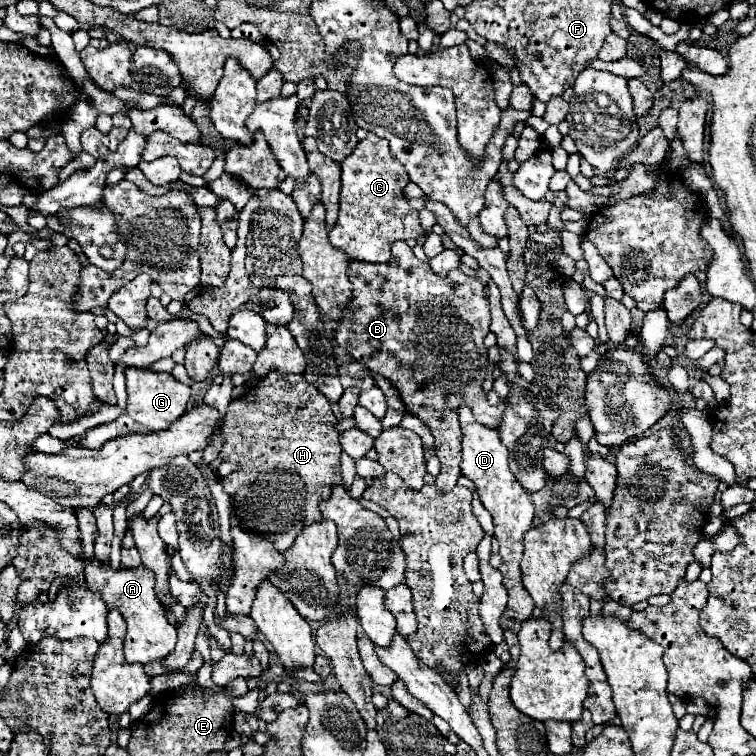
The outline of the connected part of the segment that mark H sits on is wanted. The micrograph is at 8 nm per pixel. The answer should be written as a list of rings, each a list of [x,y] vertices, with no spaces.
[[[270,372],[256,386],[252,386],[242,398],[230,402],[224,416],[222,434],[226,438],[220,456],[238,462],[240,470],[222,478],[224,490],[236,496],[236,514],[246,524],[252,534],[268,536],[280,552],[286,552],[288,546],[296,540],[296,534],[322,518],[318,504],[328,498],[332,486],[342,484],[340,478],[340,436],[334,428],[336,416],[316,386],[308,384],[302,374],[276,374]]]

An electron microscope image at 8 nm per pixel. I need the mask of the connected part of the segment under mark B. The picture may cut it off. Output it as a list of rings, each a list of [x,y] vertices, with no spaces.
[[[406,242],[392,244],[392,258],[386,264],[368,264],[360,260],[350,260],[348,278],[352,282],[352,300],[348,310],[342,312],[342,320],[334,328],[334,338],[340,348],[344,348],[354,360],[366,364],[372,374],[380,374],[394,384],[406,410],[418,416],[434,436],[436,456],[440,458],[440,474],[436,476],[436,488],[450,492],[460,478],[460,424],[458,408],[470,406],[476,422],[498,428],[502,424],[502,414],[506,400],[498,406],[490,406],[482,390],[486,376],[488,354],[484,348],[484,336],[490,332],[490,310],[486,284],[476,276],[468,276],[462,270],[452,270],[446,278],[432,272],[430,264],[420,262]]]

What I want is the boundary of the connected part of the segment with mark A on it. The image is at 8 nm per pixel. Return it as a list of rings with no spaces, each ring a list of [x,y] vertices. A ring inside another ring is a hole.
[[[96,556],[90,558],[90,565],[85,566],[85,583],[92,586],[92,590],[100,592],[108,608],[120,610],[128,624],[128,632],[124,638],[124,656],[128,662],[152,662],[166,658],[176,646],[176,628],[168,624],[164,616],[164,608],[154,592],[154,574],[140,566],[140,568],[110,568],[102,564]]]

